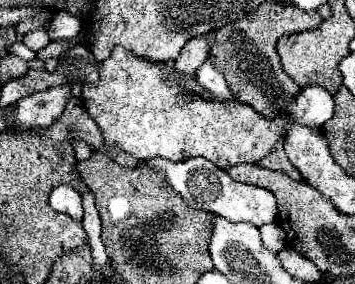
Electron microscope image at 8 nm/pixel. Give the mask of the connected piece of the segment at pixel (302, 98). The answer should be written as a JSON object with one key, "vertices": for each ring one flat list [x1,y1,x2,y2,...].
{"vertices":[[316,83,306,85,300,89,296,99,290,103,290,115,296,123,318,129,328,119,332,119,334,99,324,87]]}

